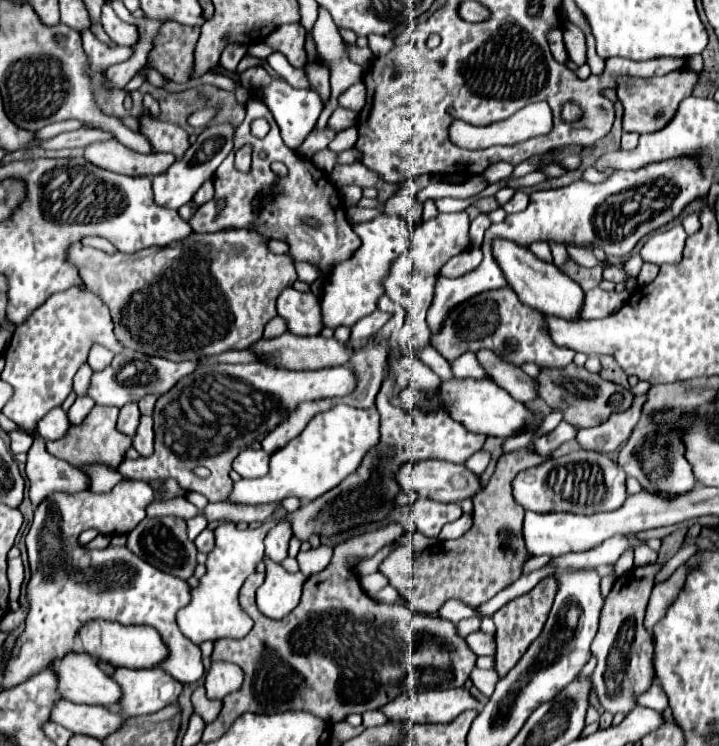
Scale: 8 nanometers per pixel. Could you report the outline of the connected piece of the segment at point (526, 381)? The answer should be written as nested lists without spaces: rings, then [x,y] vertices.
[[[477,351],[477,361],[485,369],[485,373],[501,387],[505,389],[513,399],[527,403],[537,399],[535,391],[535,379],[525,375],[519,367],[513,367],[511,363],[505,363],[497,353],[493,351]]]

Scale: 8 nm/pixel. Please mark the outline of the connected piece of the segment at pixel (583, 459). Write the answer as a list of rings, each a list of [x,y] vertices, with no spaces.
[[[575,451],[521,471],[513,479],[513,499],[517,499],[523,509],[537,513],[573,511],[591,515],[601,511],[615,511],[627,499],[625,471],[603,453]]]

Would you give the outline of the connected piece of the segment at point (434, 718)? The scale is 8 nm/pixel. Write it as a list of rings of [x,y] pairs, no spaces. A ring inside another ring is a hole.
[[[433,689],[419,695],[399,695],[379,711],[389,721],[417,723],[449,723],[467,709],[479,709],[479,703],[467,689]]]

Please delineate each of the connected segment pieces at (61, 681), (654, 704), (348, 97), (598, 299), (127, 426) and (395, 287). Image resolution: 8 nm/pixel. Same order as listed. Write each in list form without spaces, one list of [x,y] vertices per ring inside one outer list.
[[[71,651],[69,655],[61,657],[59,661],[53,661],[49,665],[49,669],[57,675],[57,693],[63,699],[67,699],[71,703],[89,703],[89,705],[117,707],[119,697],[121,697],[119,685],[97,667],[97,659],[91,657],[89,653],[85,653],[85,651]]]
[[[657,681],[651,683],[651,689],[647,693],[641,693],[637,695],[637,707],[649,707],[649,709],[655,709],[655,711],[663,711],[669,703],[667,703],[667,695],[663,693],[663,689],[659,687]]]
[[[363,81],[351,85],[351,87],[339,97],[339,105],[359,113],[359,111],[363,109],[363,105],[365,105],[365,84]]]
[[[591,289],[585,293],[585,301],[581,307],[581,319],[599,319],[607,317],[611,313],[617,313],[629,295],[615,293],[615,291],[603,291],[603,289]]]
[[[129,403],[125,407],[121,407],[121,413],[119,413],[119,421],[117,421],[117,429],[125,435],[135,435],[137,431],[137,425],[139,425],[139,407],[137,403]]]
[[[465,211],[441,213],[411,231],[411,245],[409,245],[407,253],[403,253],[391,265],[389,275],[383,281],[387,297],[393,299],[395,303],[401,303],[407,309],[407,321],[405,321],[401,333],[395,337],[397,343],[403,343],[405,347],[413,347],[413,349],[423,349],[429,343],[431,333],[429,333],[425,315],[433,301],[433,289],[435,289],[437,279],[441,277],[441,267],[451,257],[469,249],[469,243],[471,243],[469,241],[469,223],[471,221]]]

